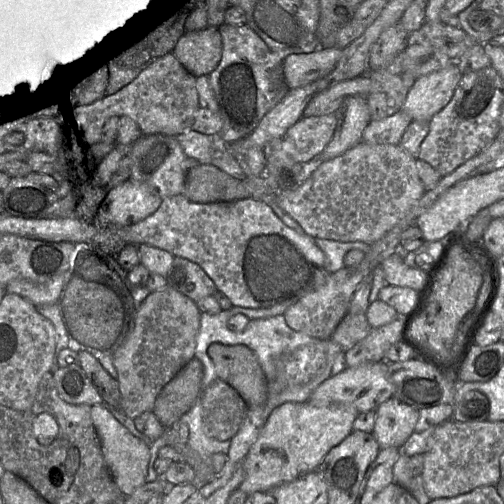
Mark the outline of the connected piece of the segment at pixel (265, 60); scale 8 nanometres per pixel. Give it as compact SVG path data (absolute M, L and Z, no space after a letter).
M223 23L219 28L222 40L222 56L209 78L220 107L223 126L218 134L226 143L234 143L250 136L269 113L290 90L283 74L283 61L246 23L230 25Z

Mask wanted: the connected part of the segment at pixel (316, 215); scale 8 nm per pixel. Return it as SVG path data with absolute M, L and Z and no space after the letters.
M360 142L343 155L322 162L302 185L276 194L275 201L312 238L373 244L425 193L416 162L399 144Z

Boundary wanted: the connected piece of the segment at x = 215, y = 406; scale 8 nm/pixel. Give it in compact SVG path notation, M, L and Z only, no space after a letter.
M217 378L203 388L199 400L205 433L218 440L230 440L248 411L241 395L230 384Z

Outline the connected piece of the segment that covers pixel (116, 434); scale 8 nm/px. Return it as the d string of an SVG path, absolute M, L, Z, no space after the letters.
M106 405L91 407L91 419L101 441L105 463L120 491L125 498L131 496L136 489L147 483L150 463L150 449L140 439L133 436L110 413Z

